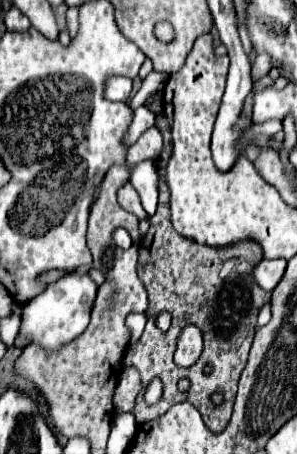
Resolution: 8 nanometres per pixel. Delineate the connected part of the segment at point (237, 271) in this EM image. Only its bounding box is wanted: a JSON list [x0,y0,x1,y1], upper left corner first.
[124,113,270,433]

